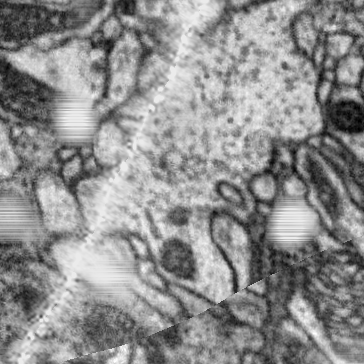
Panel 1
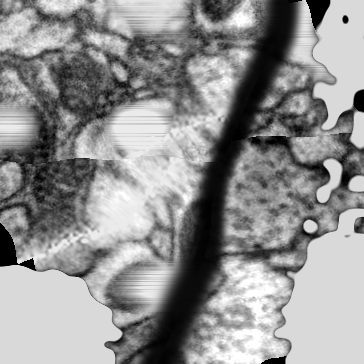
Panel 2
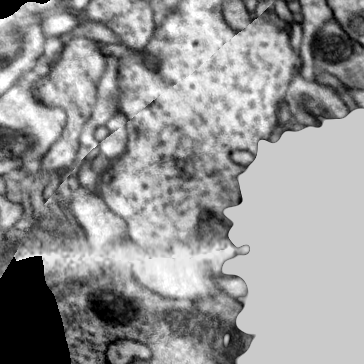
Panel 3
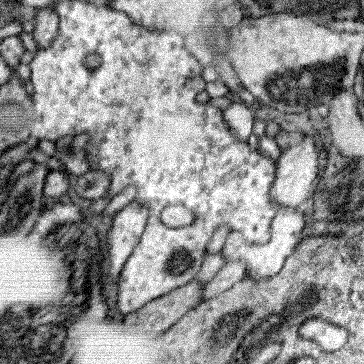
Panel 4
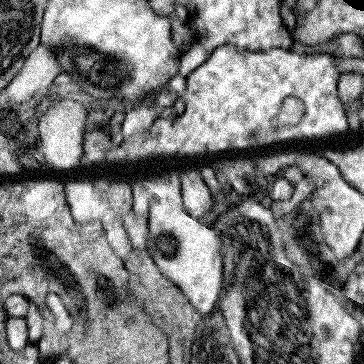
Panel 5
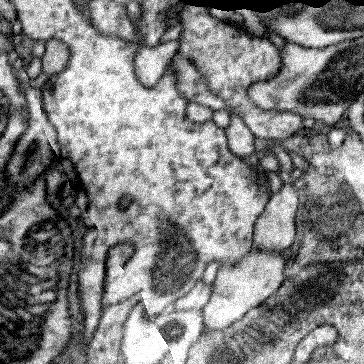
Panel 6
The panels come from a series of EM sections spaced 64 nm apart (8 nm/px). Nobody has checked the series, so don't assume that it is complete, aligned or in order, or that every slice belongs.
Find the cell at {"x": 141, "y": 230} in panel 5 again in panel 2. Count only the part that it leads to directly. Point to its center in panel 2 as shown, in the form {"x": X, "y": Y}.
{"x": 161, "y": 244}

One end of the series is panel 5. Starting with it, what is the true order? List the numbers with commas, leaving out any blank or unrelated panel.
5, 4, 1, 3, 6, 2

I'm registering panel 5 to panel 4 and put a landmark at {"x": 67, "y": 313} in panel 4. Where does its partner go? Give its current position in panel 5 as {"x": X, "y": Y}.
{"x": 260, "y": 334}

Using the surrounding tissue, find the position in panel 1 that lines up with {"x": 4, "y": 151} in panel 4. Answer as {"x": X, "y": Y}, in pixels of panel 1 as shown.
{"x": 348, "y": 150}

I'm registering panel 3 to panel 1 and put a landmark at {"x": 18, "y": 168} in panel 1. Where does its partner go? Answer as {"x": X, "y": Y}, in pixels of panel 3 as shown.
{"x": 14, "y": 214}

